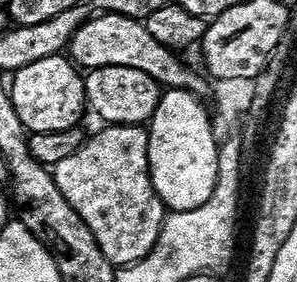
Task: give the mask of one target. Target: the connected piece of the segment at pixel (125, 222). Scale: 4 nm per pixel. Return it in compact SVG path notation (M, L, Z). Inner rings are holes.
M134 123L107 125L96 135L88 134L69 157L61 157L61 161L53 164L53 174L57 189L61 189L61 197L73 205L77 217L89 225L101 253L112 265L135 263L141 257L148 255L159 236L163 224L165 208L163 202L151 184L151 174L147 164L147 127Z

